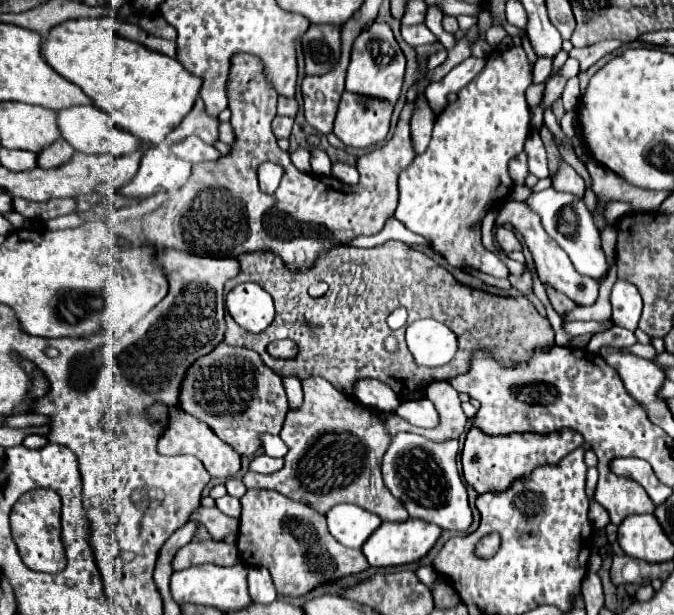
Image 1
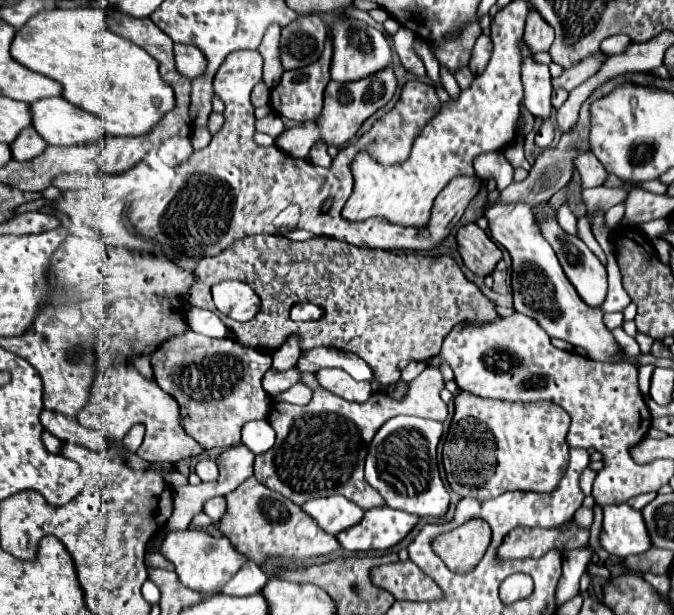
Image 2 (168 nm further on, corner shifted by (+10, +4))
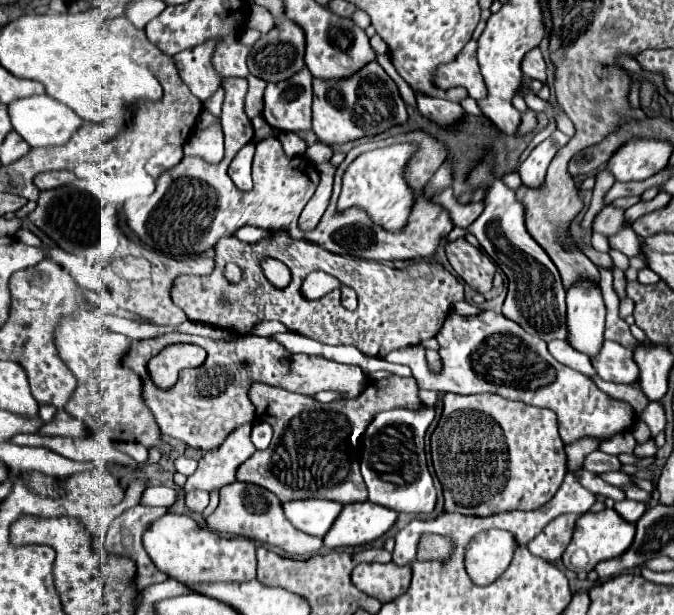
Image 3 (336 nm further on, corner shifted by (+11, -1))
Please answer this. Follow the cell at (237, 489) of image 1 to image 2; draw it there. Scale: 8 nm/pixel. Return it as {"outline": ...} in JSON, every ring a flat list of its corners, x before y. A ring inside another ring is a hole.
{"outline":[[200,459,198,463,196,463,196,467,194,467,194,471,196,471,196,475,202,479,202,481,212,481,212,479,216,479,218,477,218,467,216,467,216,463,212,461,212,459]]}

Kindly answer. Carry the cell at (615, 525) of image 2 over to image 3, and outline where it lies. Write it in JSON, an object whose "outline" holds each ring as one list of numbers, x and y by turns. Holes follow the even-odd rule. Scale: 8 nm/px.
{"outline":[[605,508,603,512,587,512,583,514,579,520,577,520,577,526,575,526,575,532,573,532,573,540,571,544,567,546,567,550,563,552,563,564,573,570,573,572,581,572,581,568,575,568,571,558,577,550,585,550,587,556,589,556,589,562,583,570,593,570,595,564,599,564,601,560,611,560,611,558,617,558,621,556,623,552,629,550,629,546,633,544,633,538,635,538,635,524,627,522,625,518,621,518,613,508]]}

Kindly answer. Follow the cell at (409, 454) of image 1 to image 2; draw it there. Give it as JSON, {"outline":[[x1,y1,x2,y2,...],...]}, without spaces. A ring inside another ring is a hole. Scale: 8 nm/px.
{"outline":[[398,415,394,419,388,419,374,435,368,455,366,455,366,481,384,497,386,505,392,509,402,509,418,517,440,517,446,513,450,495,440,479,438,465,436,465,436,445,442,437,442,423,434,419,422,419,422,417,406,417]]}

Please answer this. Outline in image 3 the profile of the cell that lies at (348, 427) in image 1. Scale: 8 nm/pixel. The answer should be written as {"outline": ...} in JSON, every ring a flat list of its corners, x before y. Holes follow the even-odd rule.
{"outline":[[413,376,373,380,357,400,335,400,323,404,323,412,315,412,315,408,322,404,311,396,259,382,249,390,249,398,255,404,257,420,273,426,273,444,265,452,255,452,255,456,245,460,237,470,237,480,267,488,277,494,281,502,305,498,325,498,341,504,365,502,367,488,349,440,361,440,371,420,381,412,395,408,415,412,423,406,419,400,419,384]]}

